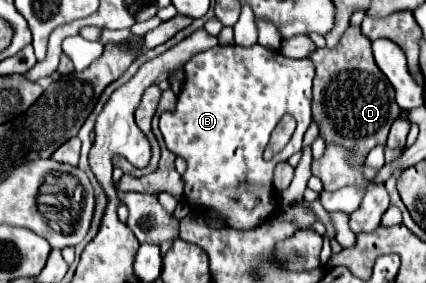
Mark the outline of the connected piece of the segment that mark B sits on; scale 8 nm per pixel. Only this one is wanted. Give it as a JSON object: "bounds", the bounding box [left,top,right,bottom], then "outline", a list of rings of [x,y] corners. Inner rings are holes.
{"bounds":[160,44,314,230],"outline":[[[254,44],[250,48],[242,48],[242,46],[216,46],[216,48],[210,48],[208,52],[200,52],[198,56],[194,56],[186,66],[184,66],[184,72],[186,72],[186,84],[178,96],[178,104],[176,104],[176,112],[164,112],[160,116],[160,132],[166,140],[166,146],[170,152],[174,152],[176,156],[182,156],[186,162],[188,162],[188,170],[184,172],[182,180],[184,180],[184,198],[186,202],[192,202],[194,206],[202,206],[202,208],[210,208],[210,212],[216,212],[220,220],[224,220],[230,228],[238,228],[238,230],[250,230],[250,228],[256,228],[260,222],[264,222],[276,208],[276,194],[272,192],[272,172],[274,172],[274,166],[278,162],[286,162],[292,154],[300,152],[302,150],[302,138],[304,138],[304,132],[308,130],[308,126],[312,124],[312,112],[310,112],[310,102],[312,102],[312,78],[314,78],[314,68],[312,68],[312,60],[304,58],[304,60],[292,60],[292,58],[286,58],[282,52],[278,50],[266,50],[264,46],[260,44]],[[284,114],[292,114],[298,122],[296,126],[296,132],[292,136],[292,140],[276,154],[272,156],[270,160],[264,160],[264,148],[270,140],[270,132],[274,130],[274,126],[278,124],[278,120],[284,116]]]}

